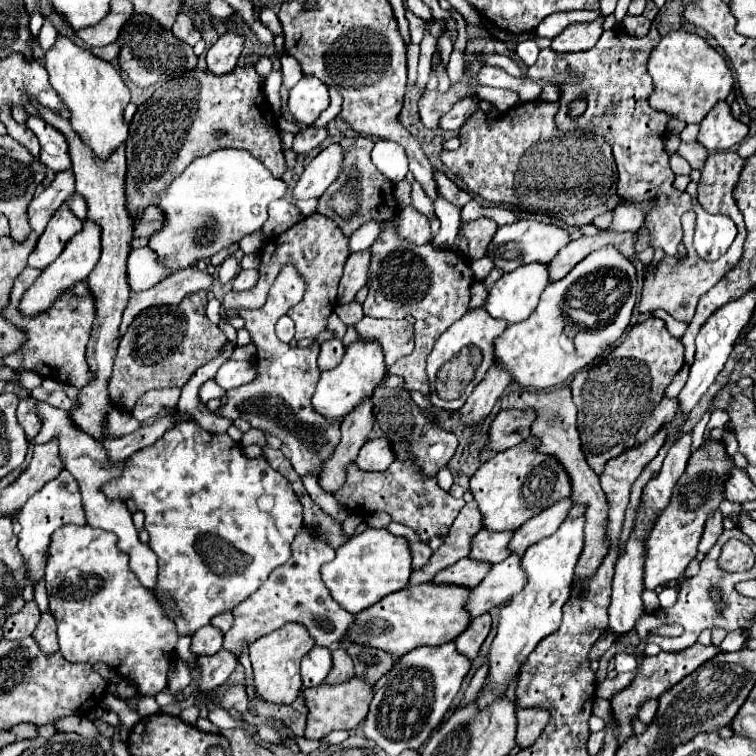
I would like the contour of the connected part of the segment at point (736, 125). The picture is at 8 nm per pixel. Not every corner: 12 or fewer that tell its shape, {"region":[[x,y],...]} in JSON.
{"region":[[725,101],[701,121],[697,143],[707,151],[739,145],[749,127]]}

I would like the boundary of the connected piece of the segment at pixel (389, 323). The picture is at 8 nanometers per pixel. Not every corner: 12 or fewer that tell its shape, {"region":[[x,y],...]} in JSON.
{"region":[[364,316],[355,331],[377,339],[387,367],[414,349],[405,319]]}

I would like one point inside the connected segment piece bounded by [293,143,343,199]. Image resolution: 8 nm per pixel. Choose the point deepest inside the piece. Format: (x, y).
(323, 170)

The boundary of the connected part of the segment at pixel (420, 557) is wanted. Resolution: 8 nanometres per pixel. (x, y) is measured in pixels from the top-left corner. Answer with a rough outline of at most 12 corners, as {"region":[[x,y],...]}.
{"region":[[409,541],[413,569],[419,569],[433,551],[425,543]]}

